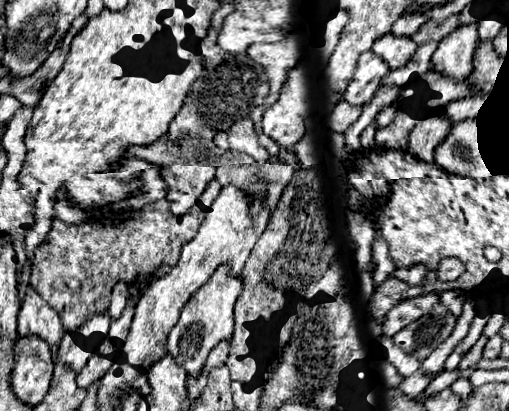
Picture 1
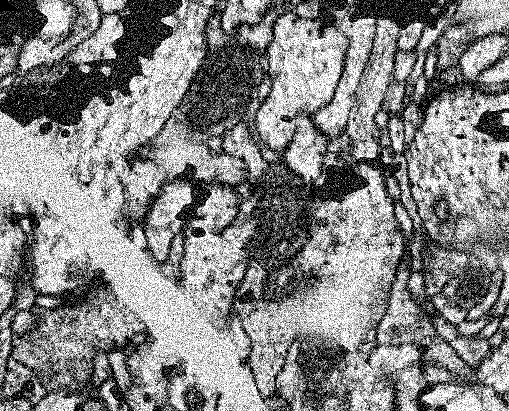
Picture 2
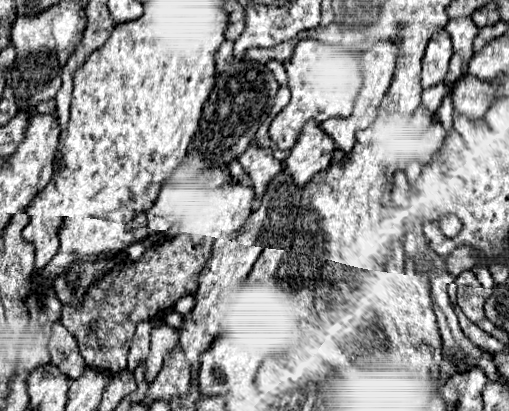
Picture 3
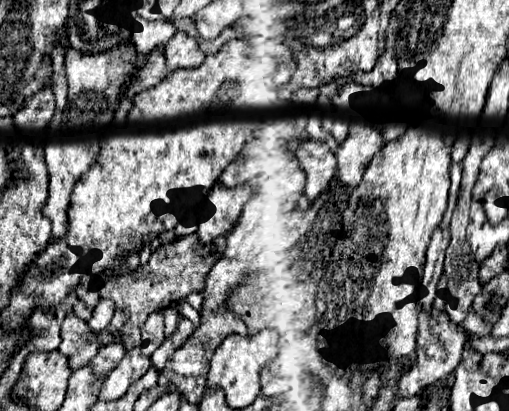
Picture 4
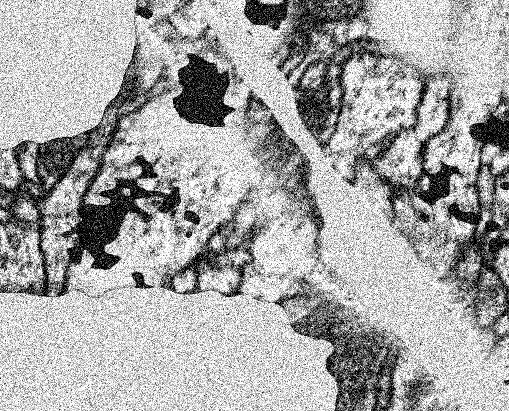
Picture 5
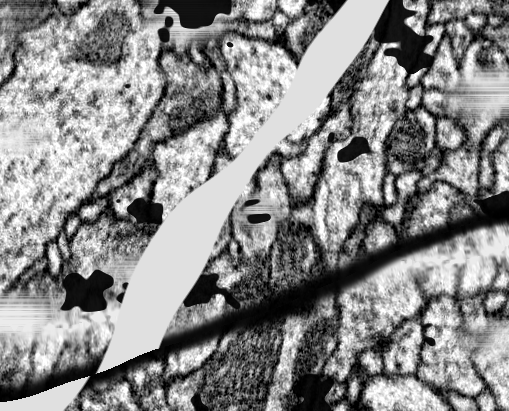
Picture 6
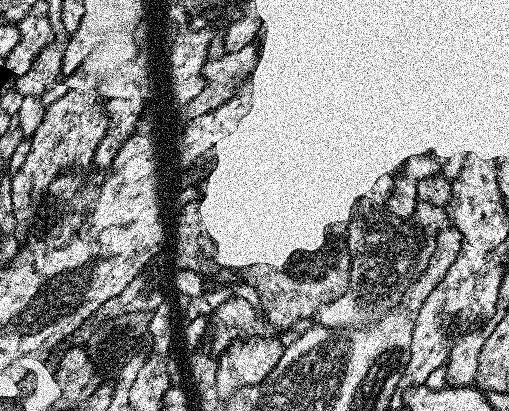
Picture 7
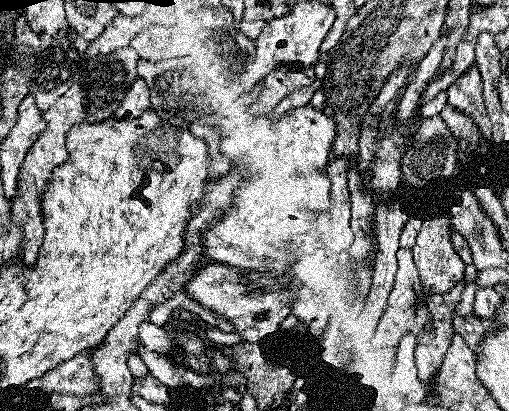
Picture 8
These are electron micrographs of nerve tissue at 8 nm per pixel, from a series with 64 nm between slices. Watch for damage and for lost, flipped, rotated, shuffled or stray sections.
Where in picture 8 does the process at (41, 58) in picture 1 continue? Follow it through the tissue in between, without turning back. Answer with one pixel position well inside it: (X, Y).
(21, 135)

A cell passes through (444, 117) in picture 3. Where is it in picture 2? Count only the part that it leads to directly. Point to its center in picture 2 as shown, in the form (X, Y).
(431, 57)

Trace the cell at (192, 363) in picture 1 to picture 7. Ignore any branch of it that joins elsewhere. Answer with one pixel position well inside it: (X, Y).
(248, 363)

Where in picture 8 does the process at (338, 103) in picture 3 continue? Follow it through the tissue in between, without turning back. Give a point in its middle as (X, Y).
(296, 145)

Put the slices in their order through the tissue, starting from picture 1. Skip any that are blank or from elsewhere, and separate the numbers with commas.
1, 2, 3, 4, 5, 6, 7, 8

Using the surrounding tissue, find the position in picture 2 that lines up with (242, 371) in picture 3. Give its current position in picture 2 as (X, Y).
(211, 394)

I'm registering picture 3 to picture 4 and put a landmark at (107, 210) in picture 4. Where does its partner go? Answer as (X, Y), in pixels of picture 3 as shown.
(94, 226)

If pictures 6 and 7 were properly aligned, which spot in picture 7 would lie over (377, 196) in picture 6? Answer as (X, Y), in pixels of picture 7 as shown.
(428, 158)

